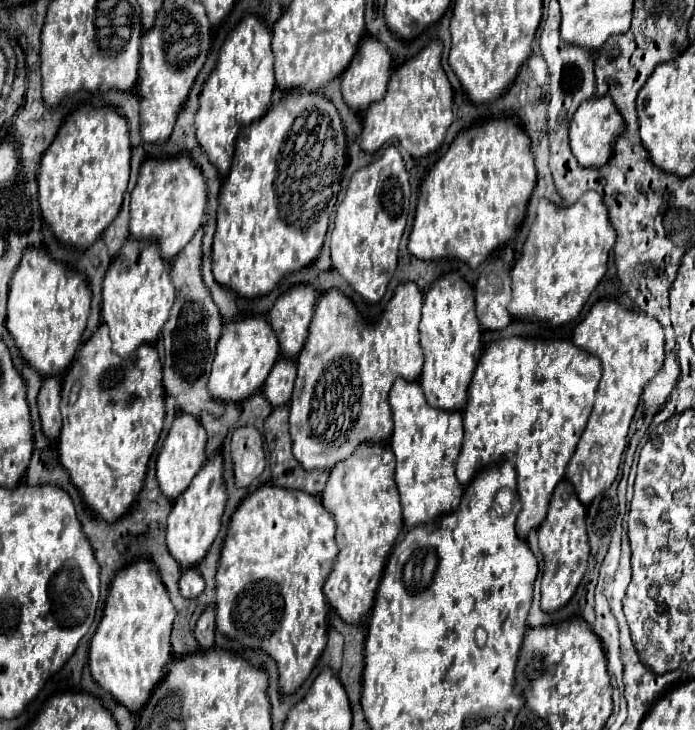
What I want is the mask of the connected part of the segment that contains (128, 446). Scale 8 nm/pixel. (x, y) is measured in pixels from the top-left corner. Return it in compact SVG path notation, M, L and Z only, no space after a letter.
M101 323L99 329L81 345L69 373L65 375L61 391L63 429L57 445L59 461L69 471L71 481L79 487L89 507L109 523L129 511L143 487L149 457L163 429L163 397L165 391L161 385L161 361L157 349L153 345L141 345L133 357L117 357L105 323Z

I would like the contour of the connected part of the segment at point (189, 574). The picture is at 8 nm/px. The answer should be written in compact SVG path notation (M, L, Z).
M189 567L189 569L185 569L185 571L181 573L179 589L181 589L181 595L183 595L183 597L197 597L197 595L205 589L203 577L201 577L201 573L197 571L197 567Z

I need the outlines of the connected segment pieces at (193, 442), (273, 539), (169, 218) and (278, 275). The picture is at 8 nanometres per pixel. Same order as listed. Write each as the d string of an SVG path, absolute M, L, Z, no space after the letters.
M177 413L169 435L161 447L161 453L157 457L157 481L159 487L163 491L163 495L169 501L175 501L193 481L193 477L197 475L197 471L203 467L207 453L205 453L205 443L207 443L207 435L205 429L201 425L201 421L197 417L189 417L185 413Z
M263 485L247 495L231 517L229 531L217 565L217 629L237 639L245 647L257 647L269 653L279 667L279 687L293 693L311 673L325 643L329 627L329 605L323 595L323 583L337 557L335 521L319 499L301 491Z
M185 153L167 159L147 159L139 169L137 185L131 193L129 231L137 239L155 239L163 259L173 259L203 225L205 209L205 177L201 177L201 169Z
M297 91L285 93L285 97L275 107L271 107L265 113L265 117L261 117L253 125L245 125L245 129L241 129L241 133L237 137L231 171L225 177L225 183L221 187L221 201L219 201L219 209L217 209L217 231L213 237L213 275L215 275L215 281L221 283L223 287L233 289L241 297L259 297L259 295L265 295L271 289L275 289L285 273L291 273L291 271L301 269L301 267L309 265L311 261L315 261L321 253L323 239L325 239L327 225L329 225L329 217L331 217L335 201L337 201L343 167L345 167L345 131L343 131L343 125L341 125L335 105L325 97L301 95Z

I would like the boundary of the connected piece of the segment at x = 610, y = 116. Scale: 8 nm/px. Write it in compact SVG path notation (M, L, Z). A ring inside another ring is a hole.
M611 97L583 101L583 105L579 105L579 109L575 111L575 117L571 121L571 151L581 167L601 169L609 163L615 143L623 135L623 131L625 131L625 121L623 121L619 109L613 105Z

